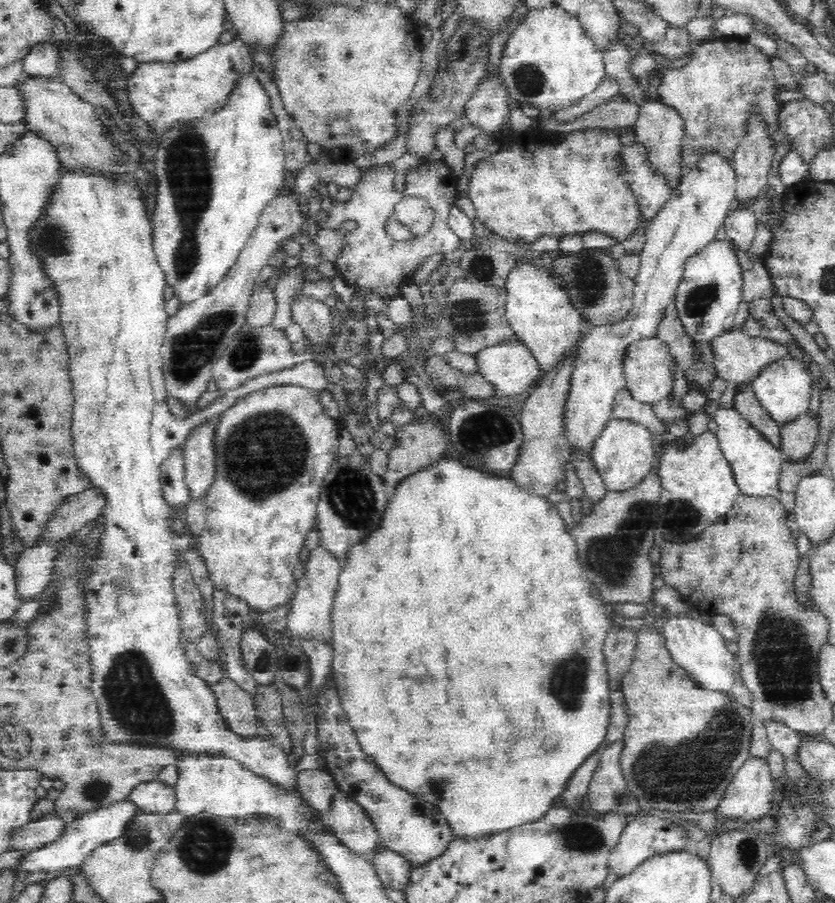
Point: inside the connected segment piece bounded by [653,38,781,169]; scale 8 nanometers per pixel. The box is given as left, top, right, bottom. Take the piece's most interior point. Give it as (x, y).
(712, 93)

